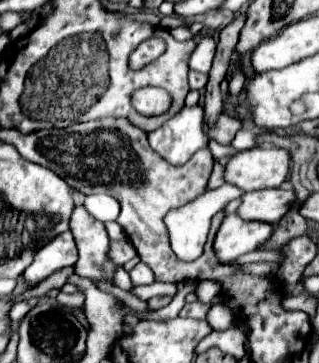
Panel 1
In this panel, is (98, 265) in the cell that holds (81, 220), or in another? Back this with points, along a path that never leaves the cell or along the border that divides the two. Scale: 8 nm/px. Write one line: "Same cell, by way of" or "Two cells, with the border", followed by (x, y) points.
Same cell, by way of (92, 243)

